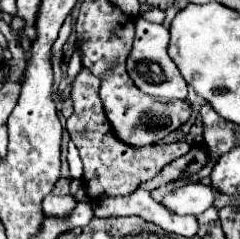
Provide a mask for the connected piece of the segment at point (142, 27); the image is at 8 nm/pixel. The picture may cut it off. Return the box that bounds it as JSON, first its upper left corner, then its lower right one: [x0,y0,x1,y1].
[128,18,186,100]

